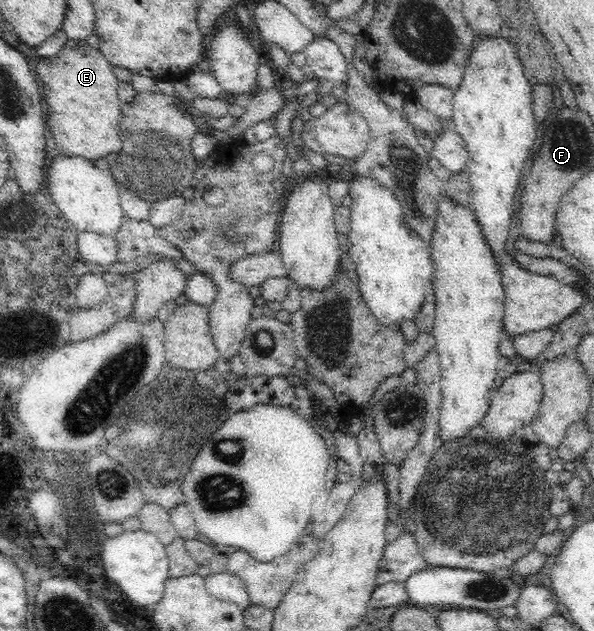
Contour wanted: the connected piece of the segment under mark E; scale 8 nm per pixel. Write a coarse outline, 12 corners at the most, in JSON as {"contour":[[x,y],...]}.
{"contour":[[67,42],[41,58],[46,126],[60,155],[122,149],[120,80],[103,53]]}

